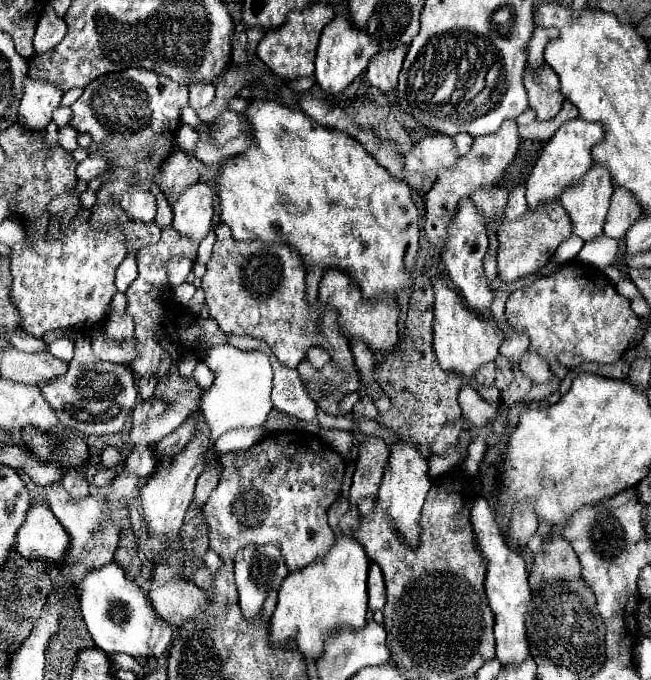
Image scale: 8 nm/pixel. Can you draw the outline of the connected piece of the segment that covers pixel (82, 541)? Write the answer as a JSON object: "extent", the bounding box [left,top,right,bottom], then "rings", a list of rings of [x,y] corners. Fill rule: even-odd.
{"extent":[47,482,105,568],"rings":[[[55,482],[49,486],[47,502],[55,518],[71,536],[71,548],[63,562],[63,568],[67,568],[81,558],[89,540],[95,536],[95,530],[99,528],[105,514],[105,500],[87,496],[83,500],[69,502],[69,494],[63,490],[61,482]]]}

